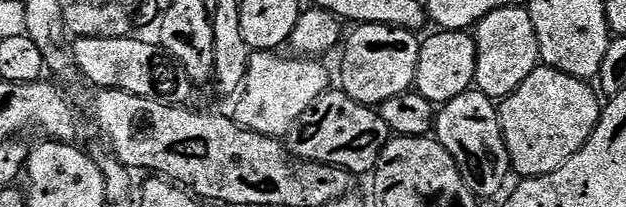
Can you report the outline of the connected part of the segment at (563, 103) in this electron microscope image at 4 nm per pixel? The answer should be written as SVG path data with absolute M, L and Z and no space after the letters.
M540 66L498 105L498 109L511 167L516 173L520 172L520 177L530 178L557 170L587 144L599 121L601 100L588 81L556 68Z

